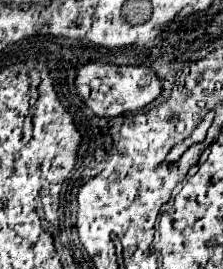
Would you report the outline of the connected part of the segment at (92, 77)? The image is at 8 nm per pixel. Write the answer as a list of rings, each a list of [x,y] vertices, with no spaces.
[[[84,64],[74,80],[82,102],[96,116],[118,116],[122,112],[140,110],[160,96],[160,80],[148,66],[116,66],[116,64]]]

